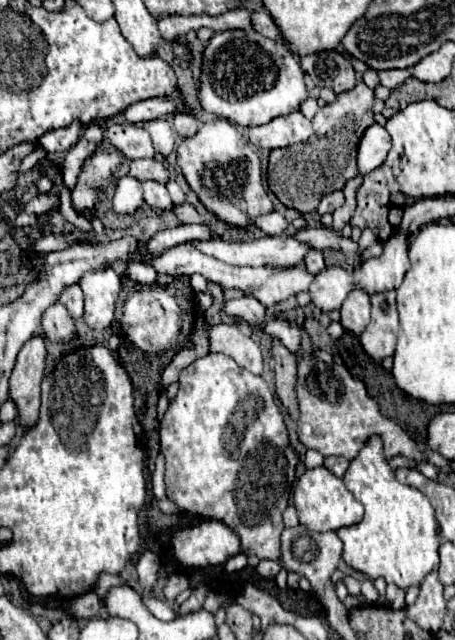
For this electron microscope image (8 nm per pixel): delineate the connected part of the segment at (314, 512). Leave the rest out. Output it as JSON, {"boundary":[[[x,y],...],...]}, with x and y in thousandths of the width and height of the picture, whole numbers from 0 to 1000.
{"boundary":[[[714,728],[666,738],[644,766],[644,784],[662,819],[688,831],[719,831],[719,828],[745,828],[754,822],[776,822],[798,806],[793,784],[758,763],[754,750],[741,747],[732,738],[723,738]]]}

